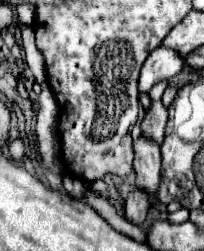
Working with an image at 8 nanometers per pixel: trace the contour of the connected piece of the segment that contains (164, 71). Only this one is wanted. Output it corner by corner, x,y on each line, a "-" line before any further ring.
158,46
142,66
140,82
138,82
140,92
148,92
160,80
176,76
182,70
182,66
184,66
184,60
176,54
176,50

